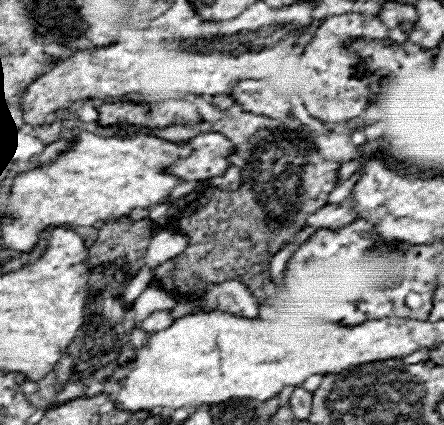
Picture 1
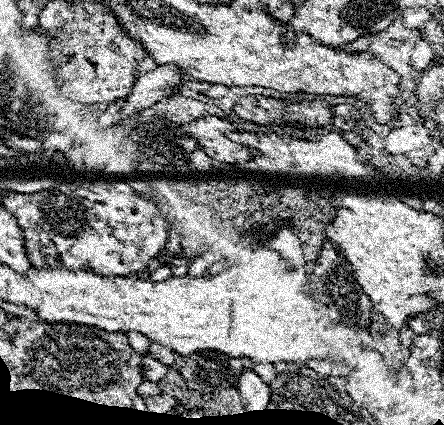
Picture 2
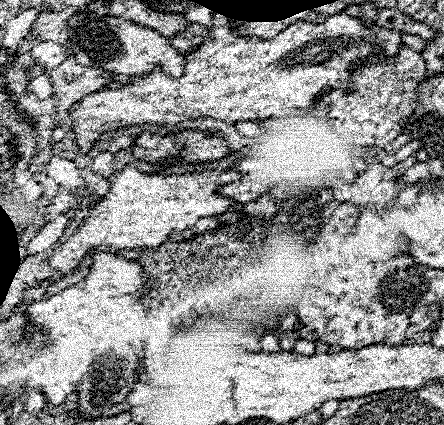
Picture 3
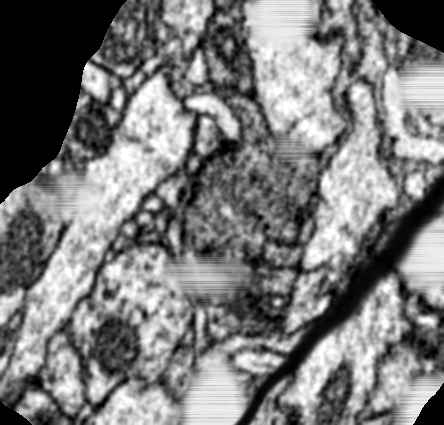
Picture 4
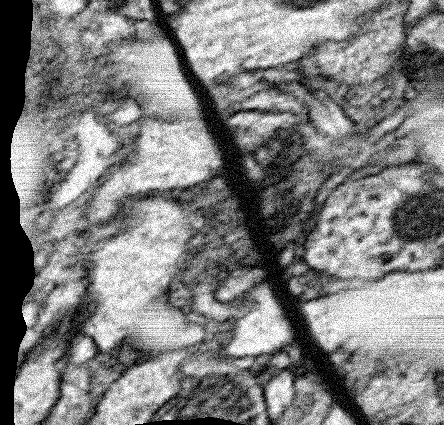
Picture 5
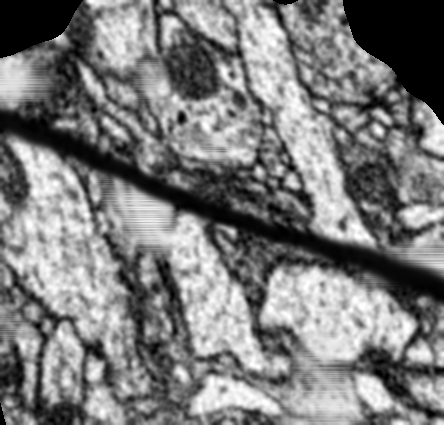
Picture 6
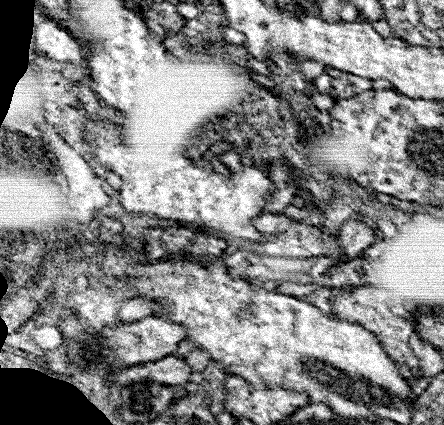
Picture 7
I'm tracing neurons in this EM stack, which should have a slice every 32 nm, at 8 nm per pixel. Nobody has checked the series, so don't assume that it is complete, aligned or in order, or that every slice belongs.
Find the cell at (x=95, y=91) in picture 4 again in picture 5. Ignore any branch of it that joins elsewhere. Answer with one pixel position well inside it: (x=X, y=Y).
(x=279, y=392)

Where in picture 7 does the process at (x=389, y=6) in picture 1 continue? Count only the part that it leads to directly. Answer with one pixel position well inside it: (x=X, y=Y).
(x=432, y=362)

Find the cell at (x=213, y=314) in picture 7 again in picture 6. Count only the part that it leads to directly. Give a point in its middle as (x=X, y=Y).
(x=43, y=219)

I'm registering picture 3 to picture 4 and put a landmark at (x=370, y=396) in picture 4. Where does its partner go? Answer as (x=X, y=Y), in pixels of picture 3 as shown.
(x=299, y=24)

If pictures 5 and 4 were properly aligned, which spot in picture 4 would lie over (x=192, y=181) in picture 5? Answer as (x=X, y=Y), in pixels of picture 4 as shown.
(x=322, y=179)

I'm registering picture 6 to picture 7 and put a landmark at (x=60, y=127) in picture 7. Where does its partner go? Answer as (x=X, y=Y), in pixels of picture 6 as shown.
(x=289, y=401)

